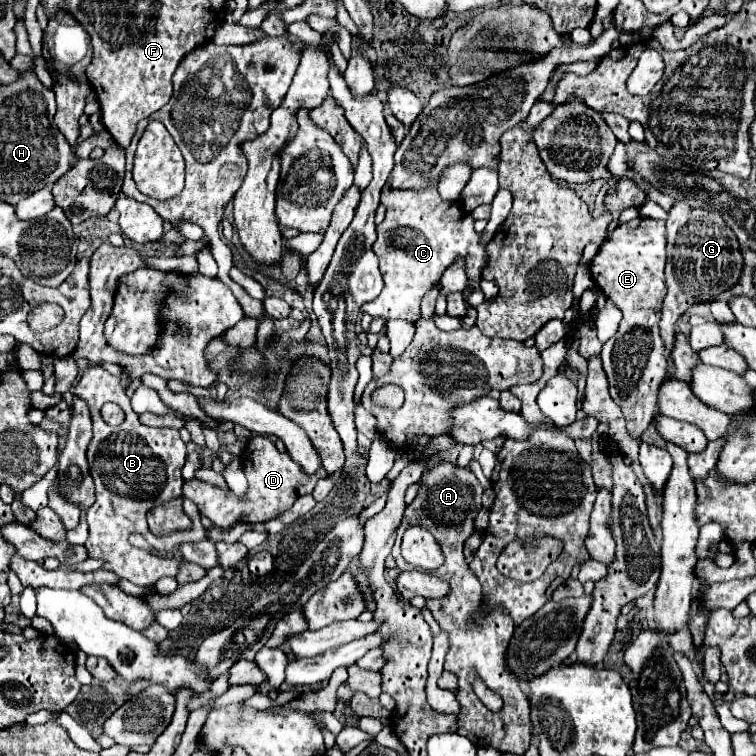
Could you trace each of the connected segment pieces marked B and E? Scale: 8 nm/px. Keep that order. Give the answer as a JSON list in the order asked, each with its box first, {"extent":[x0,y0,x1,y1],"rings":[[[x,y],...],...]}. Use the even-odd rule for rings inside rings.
[{"extent":[86,380,208,588],"rings":[[[112,380],[112,398],[110,402],[116,402],[124,414],[126,420],[120,426],[108,426],[100,416],[100,406],[104,398],[90,398],[90,416],[94,424],[94,438],[88,446],[88,466],[90,476],[96,484],[96,502],[88,510],[88,530],[90,536],[86,540],[86,550],[90,558],[102,560],[108,564],[108,570],[118,574],[120,578],[126,578],[138,586],[154,588],[156,582],[164,576],[176,578],[178,572],[156,572],[156,554],[162,552],[174,552],[174,564],[180,568],[184,562],[178,546],[188,542],[202,542],[208,540],[208,532],[200,522],[200,512],[196,506],[188,500],[184,500],[184,512],[192,518],[192,530],[188,532],[176,532],[164,538],[156,538],[146,524],[146,514],[172,498],[182,496],[182,466],[186,462],[186,444],[180,440],[178,430],[170,428],[150,428],[144,426],[138,420],[138,414],[130,406],[130,398],[124,390],[124,386],[118,380]],[[130,534],[142,534],[148,544],[156,552],[146,552],[140,548],[134,548],[128,544]]]},{"extent":[590,218,668,442],"rings":[[[636,218],[614,228],[610,240],[598,248],[590,272],[598,288],[620,308],[622,322],[618,332],[602,346],[600,358],[610,384],[612,400],[622,408],[626,428],[640,442],[642,432],[650,426],[656,410],[656,390],[666,378],[668,360],[660,336],[660,306],[666,295],[664,269],[666,255],[664,220]]]}]

